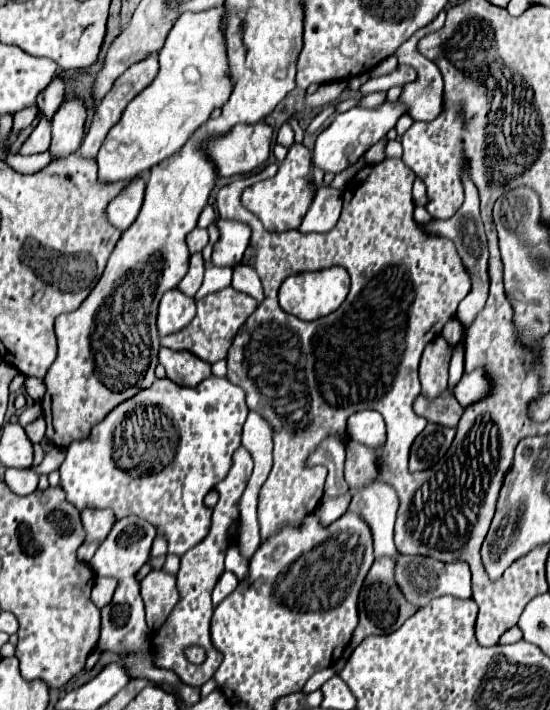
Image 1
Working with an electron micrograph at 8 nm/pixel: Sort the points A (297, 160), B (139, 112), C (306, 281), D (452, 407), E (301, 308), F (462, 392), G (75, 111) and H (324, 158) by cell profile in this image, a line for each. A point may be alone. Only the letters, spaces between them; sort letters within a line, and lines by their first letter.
A
B
C E
D
F
G
H

